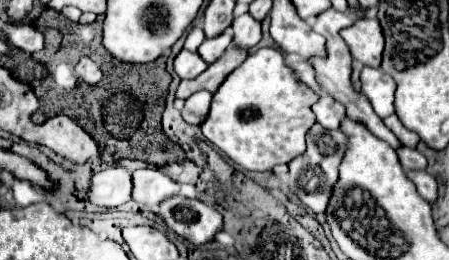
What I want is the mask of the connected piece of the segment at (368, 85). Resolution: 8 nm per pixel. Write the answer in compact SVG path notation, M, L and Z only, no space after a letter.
M363 67L361 71L361 91L369 97L375 113L385 119L389 115L395 113L395 105L393 105L393 93L395 93L395 81L391 75L387 75L381 69L373 69L373 67Z

